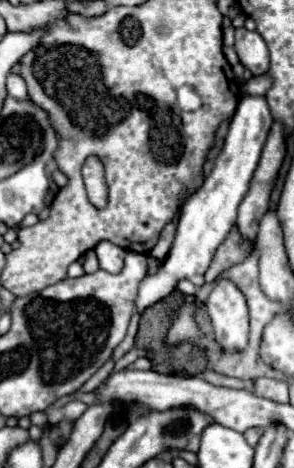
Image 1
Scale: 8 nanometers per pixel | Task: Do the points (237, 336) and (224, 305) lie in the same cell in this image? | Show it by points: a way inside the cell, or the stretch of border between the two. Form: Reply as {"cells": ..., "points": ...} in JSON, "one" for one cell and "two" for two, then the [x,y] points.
{"cells":"one","points":[[230,320]]}

